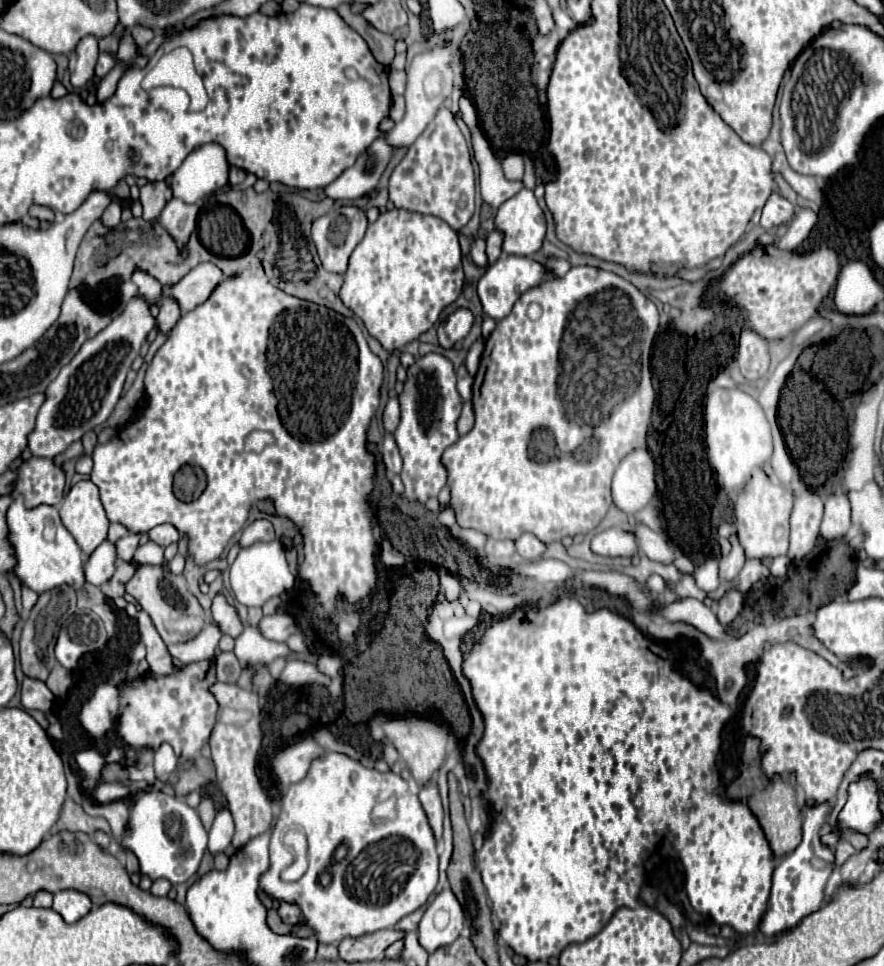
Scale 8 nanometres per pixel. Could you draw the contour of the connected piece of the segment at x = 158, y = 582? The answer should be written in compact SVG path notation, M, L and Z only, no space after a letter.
M143 564L133 574L133 578L127 582L127 592L131 596L135 596L137 604L151 616L151 620L165 644L167 642L169 644L187 642L201 632L201 628L205 624L205 610L201 608L197 598L193 594L189 594L187 588L173 588L173 584L163 586L165 578L167 578L167 572L161 566Z

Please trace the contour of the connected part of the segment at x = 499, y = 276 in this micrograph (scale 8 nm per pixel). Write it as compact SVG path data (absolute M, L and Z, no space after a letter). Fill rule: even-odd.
M513 254L501 256L495 264L491 264L487 268L487 272L479 280L477 292L479 292L479 298L481 298L481 304L483 304L485 314L491 316L491 318L495 318L495 320L505 318L511 312L513 304L517 302L517 298L523 292L527 292L529 288L535 288L537 284L541 284L543 280L549 280L553 276L555 274L549 272L541 262L537 262L537 260L529 258L529 256L513 256ZM491 288L495 288L495 294L491 294Z

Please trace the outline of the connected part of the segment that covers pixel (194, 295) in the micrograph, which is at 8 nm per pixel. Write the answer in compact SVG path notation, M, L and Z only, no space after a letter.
M205 262L193 268L187 276L183 276L181 282L165 290L165 294L171 294L179 302L181 310L189 312L211 296L211 290L215 290L221 278L223 278L223 272L215 264Z

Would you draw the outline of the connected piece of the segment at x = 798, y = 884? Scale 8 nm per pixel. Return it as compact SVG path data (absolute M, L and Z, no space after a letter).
M819 804L819 806L813 806L813 808L805 810L801 844L791 854L787 854L779 862L775 862L767 910L765 910L765 914L763 914L761 922L759 922L759 932L767 940L771 940L775 934L779 934L783 930L795 928L803 916L819 910L819 906L825 900L827 880L829 880L829 876L833 872L833 866L835 866L833 850L823 846L821 840L819 840L827 812L829 812L827 804Z

